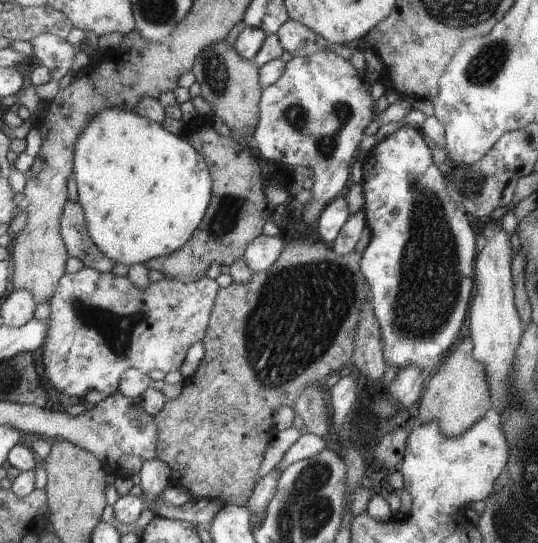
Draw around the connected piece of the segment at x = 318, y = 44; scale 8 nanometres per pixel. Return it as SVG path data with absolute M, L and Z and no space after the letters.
M287 18L275 34L282 49L292 56L307 56L324 50L329 45L325 39L290 18Z

